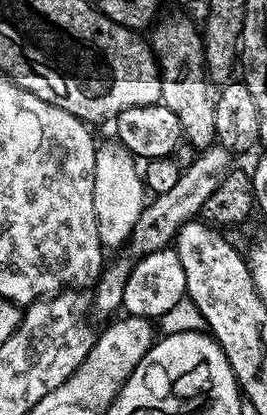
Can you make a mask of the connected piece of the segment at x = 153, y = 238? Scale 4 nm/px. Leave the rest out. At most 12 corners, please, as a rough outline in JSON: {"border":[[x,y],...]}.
{"border":[[207,147],[154,196],[125,244],[132,260],[168,250],[233,167]]}

